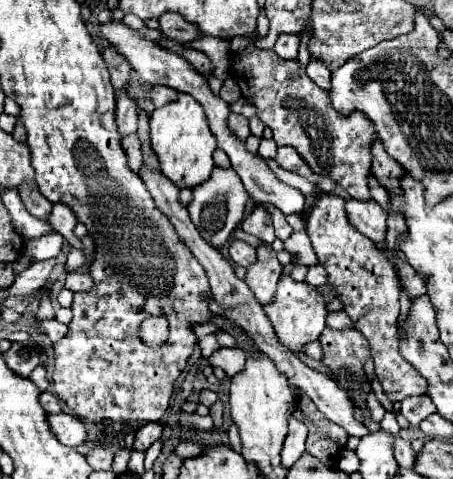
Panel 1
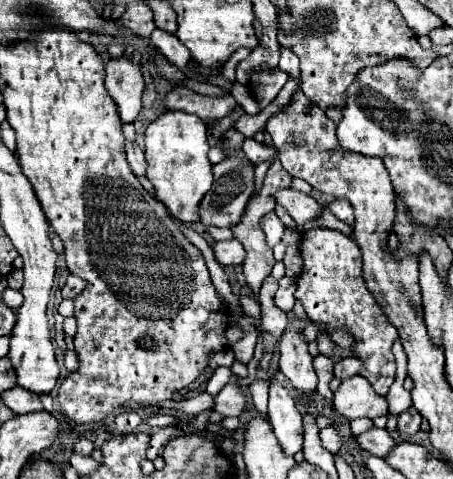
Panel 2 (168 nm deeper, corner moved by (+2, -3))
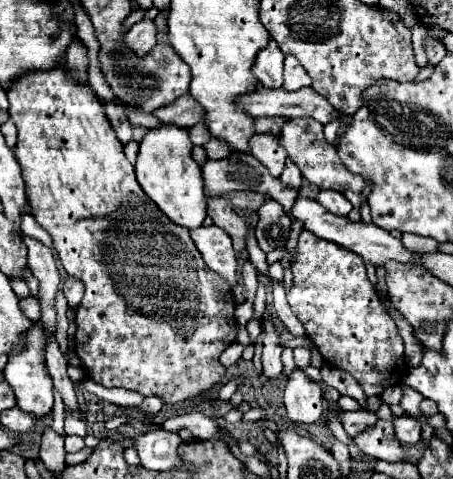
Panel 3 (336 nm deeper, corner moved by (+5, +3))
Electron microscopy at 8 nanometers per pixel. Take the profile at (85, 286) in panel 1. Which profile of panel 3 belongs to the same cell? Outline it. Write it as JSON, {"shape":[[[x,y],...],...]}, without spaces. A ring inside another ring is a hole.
{"shape":[[[69,276],[69,278],[65,280],[65,284],[63,284],[63,294],[65,294],[69,306],[75,308],[75,306],[81,302],[81,298],[83,298],[83,282],[79,282],[77,278]]]}

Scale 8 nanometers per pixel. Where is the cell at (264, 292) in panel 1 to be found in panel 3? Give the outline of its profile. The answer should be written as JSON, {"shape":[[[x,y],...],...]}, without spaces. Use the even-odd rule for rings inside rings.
{"shape":[[[231,192],[223,198],[209,200],[207,214],[213,218],[215,226],[223,228],[231,236],[235,252],[247,254],[245,252],[247,250],[247,234],[255,232],[255,226],[259,222],[259,216],[257,216],[259,204],[263,206],[263,202],[269,202],[269,200],[271,200],[269,194]]]}

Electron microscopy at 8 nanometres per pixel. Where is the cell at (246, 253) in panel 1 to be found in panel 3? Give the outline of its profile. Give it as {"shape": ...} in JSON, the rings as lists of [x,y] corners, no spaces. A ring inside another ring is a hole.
{"shape":[[[201,226],[191,230],[191,238],[197,246],[197,250],[203,254],[205,264],[217,272],[231,288],[237,286],[237,258],[233,252],[231,238],[225,230],[219,230],[217,226]]]}

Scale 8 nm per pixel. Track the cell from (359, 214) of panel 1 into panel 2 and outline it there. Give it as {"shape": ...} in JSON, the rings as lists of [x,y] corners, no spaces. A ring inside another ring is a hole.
{"shape":[[[336,198],[334,202],[330,202],[328,204],[328,208],[330,208],[330,212],[338,218],[338,220],[342,220],[342,222],[346,222],[346,224],[354,224],[354,212],[352,212],[352,208],[350,208],[350,202],[346,200],[346,198]]]}

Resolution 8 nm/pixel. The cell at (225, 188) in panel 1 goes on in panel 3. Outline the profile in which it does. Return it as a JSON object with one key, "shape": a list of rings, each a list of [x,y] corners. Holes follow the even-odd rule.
{"shape":[[[233,154],[233,156],[223,158],[223,160],[207,160],[203,164],[203,180],[205,180],[205,196],[207,198],[221,198],[221,194],[247,190],[247,188],[253,188],[253,184],[255,184],[257,192],[269,192],[271,198],[275,198],[285,208],[287,214],[289,214],[295,198],[298,197],[298,192],[287,190],[281,184],[281,180],[273,178],[269,174],[269,170],[257,158],[253,158],[251,154]]]}

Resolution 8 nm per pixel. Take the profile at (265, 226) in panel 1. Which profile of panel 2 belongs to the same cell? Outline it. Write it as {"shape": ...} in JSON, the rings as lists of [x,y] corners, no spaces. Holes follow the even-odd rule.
{"shape":[[[270,212],[262,218],[262,230],[266,234],[266,242],[270,248],[274,248],[284,236],[284,224],[280,222],[280,218],[274,212]]]}

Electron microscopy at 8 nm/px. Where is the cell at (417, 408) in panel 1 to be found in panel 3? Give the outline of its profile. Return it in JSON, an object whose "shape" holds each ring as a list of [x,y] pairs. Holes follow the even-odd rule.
{"shape":[[[397,416],[393,420],[395,426],[395,434],[403,444],[417,444],[419,436],[421,436],[421,422],[411,418],[411,416]]]}

